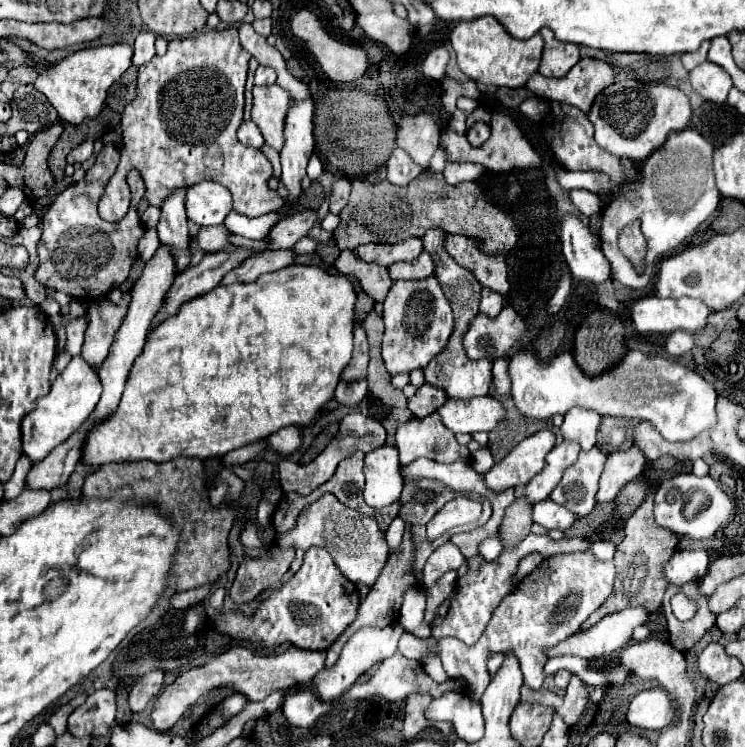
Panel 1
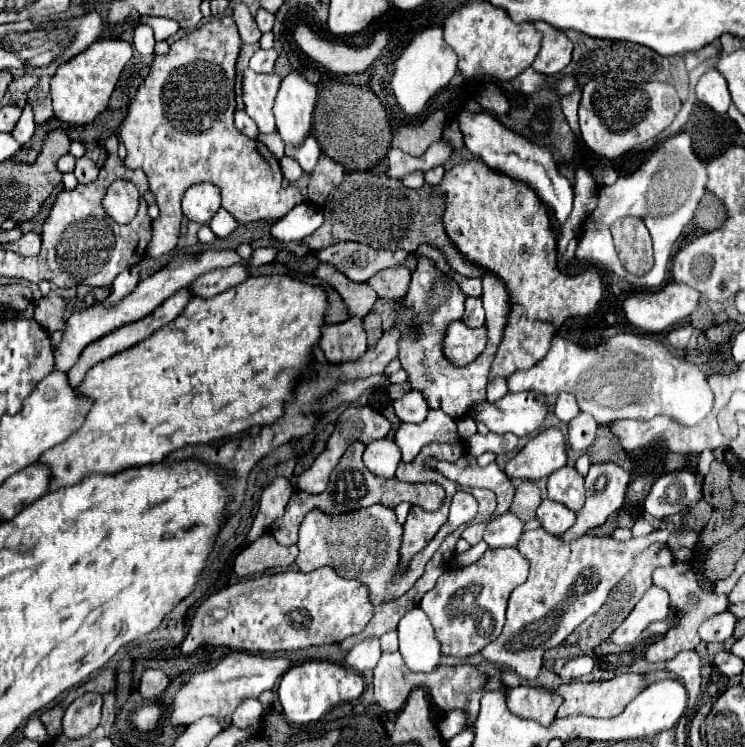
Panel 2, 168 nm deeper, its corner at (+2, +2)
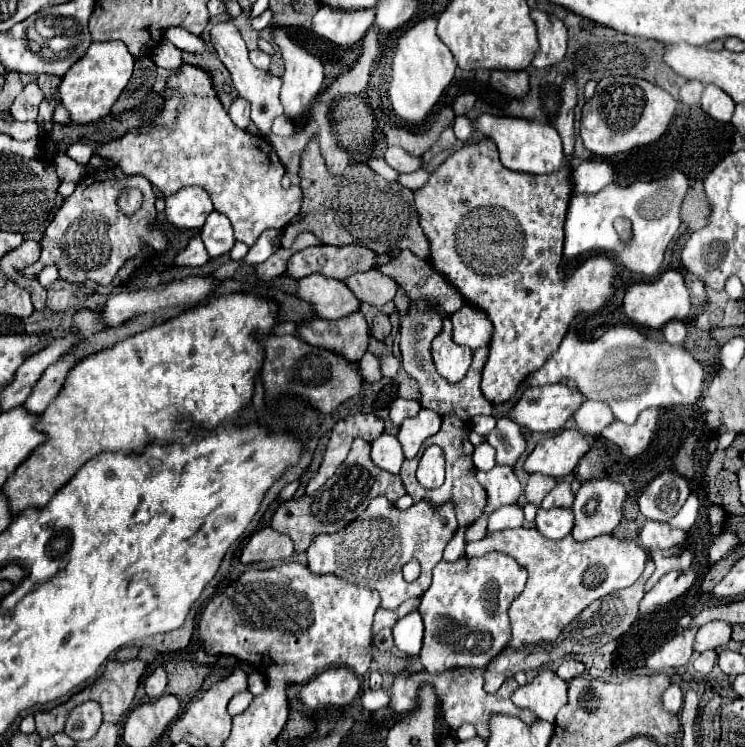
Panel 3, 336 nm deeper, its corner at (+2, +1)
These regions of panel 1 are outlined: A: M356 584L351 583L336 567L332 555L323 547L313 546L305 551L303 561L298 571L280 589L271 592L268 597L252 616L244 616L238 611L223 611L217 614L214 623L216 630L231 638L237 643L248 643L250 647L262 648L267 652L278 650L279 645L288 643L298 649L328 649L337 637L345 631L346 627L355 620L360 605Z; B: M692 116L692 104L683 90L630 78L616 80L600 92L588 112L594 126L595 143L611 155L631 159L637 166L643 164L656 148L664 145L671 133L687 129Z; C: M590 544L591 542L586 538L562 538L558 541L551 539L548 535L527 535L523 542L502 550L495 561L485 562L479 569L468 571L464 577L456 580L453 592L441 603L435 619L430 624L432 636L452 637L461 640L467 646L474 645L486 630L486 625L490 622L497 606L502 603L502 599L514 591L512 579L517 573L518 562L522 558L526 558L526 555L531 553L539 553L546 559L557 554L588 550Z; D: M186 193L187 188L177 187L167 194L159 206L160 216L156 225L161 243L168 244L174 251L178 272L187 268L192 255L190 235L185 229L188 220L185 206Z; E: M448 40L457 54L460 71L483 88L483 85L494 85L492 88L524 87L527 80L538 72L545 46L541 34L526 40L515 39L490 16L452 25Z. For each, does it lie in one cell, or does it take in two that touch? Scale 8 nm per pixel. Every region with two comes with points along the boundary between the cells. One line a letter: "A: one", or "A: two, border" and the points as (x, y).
A: one
B: one
C: one
D: one
E: one

